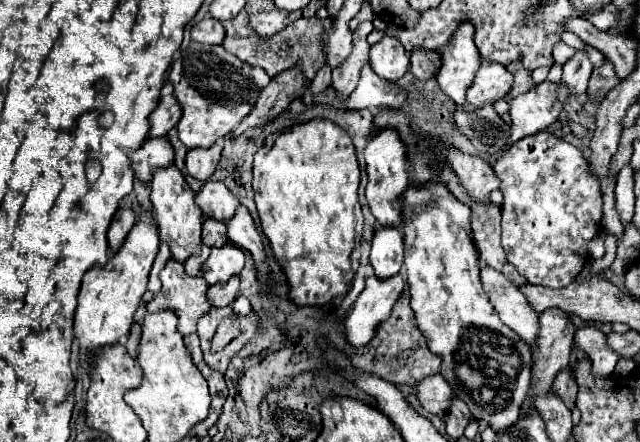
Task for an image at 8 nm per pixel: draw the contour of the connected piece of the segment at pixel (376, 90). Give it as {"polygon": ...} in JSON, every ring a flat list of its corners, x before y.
{"polygon":[[366,63,360,73,360,81,356,89,350,93,346,105,342,109,360,111,360,109,378,109,378,107,404,107,406,91,398,83,382,81,372,73,370,64]]}

